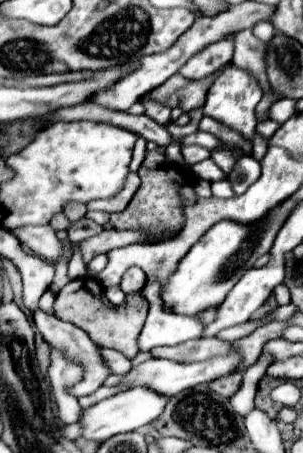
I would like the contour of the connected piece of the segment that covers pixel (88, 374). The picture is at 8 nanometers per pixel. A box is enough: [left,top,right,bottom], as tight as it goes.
[33,310,111,398]

